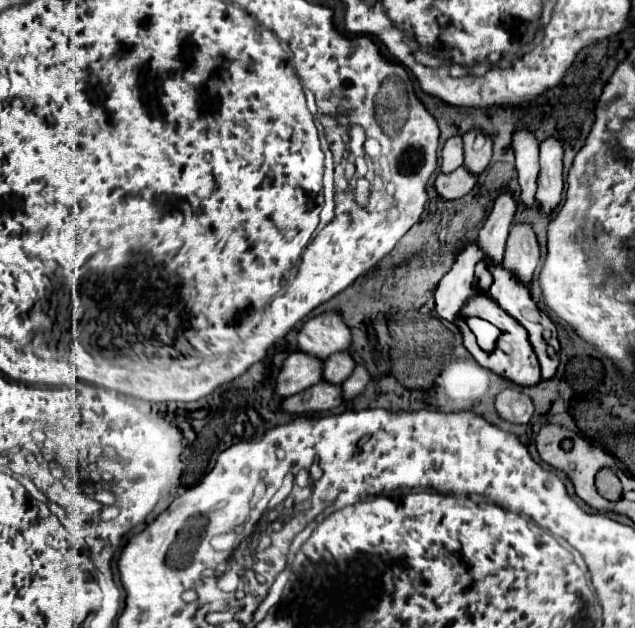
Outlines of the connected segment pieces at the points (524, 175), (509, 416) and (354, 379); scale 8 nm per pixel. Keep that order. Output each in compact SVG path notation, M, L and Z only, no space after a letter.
M514 130L512 134L512 152L516 156L516 170L520 180L520 198L526 206L534 202L536 176L538 176L538 140L532 130Z
M514 386L500 390L496 394L494 404L496 404L498 414L512 424L528 424L532 414L534 414L532 398Z
M356 366L356 370L350 374L350 378L346 378L346 380L342 382L344 400L350 400L350 398L358 396L368 382L370 382L370 372L368 372L364 366Z

